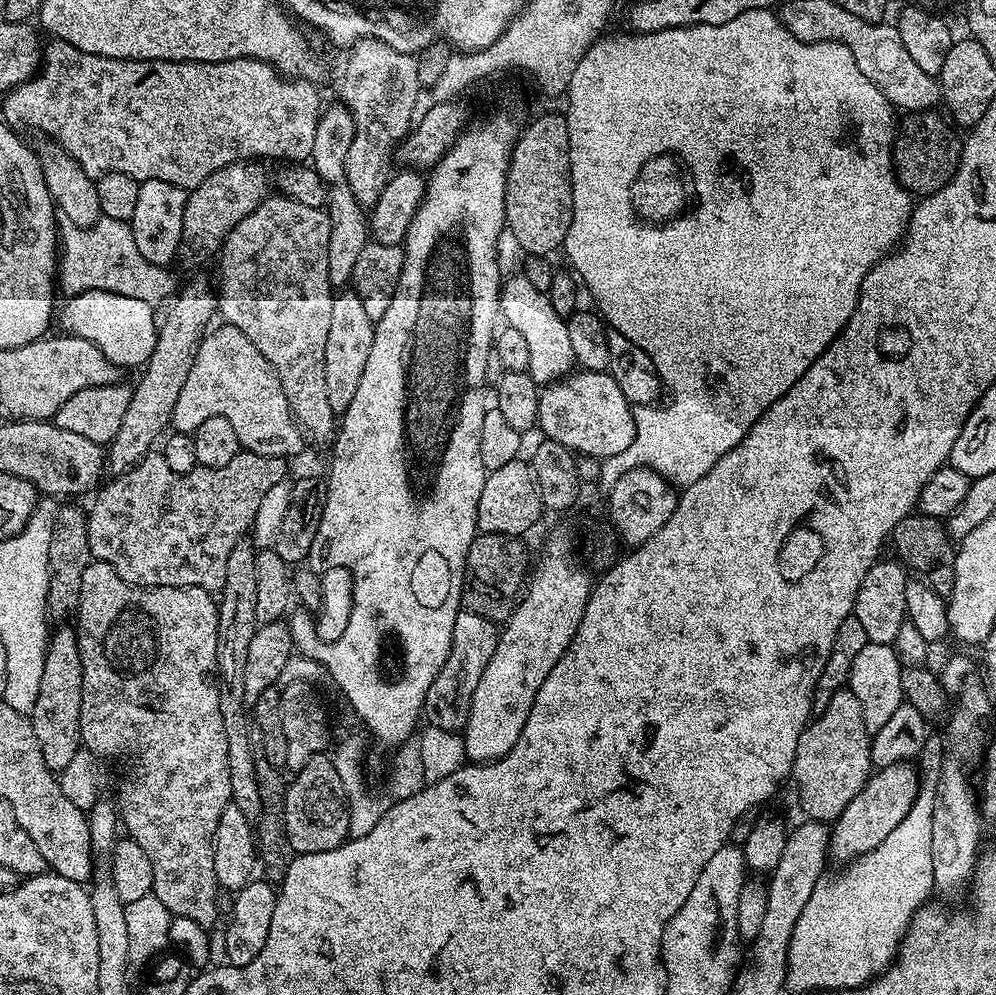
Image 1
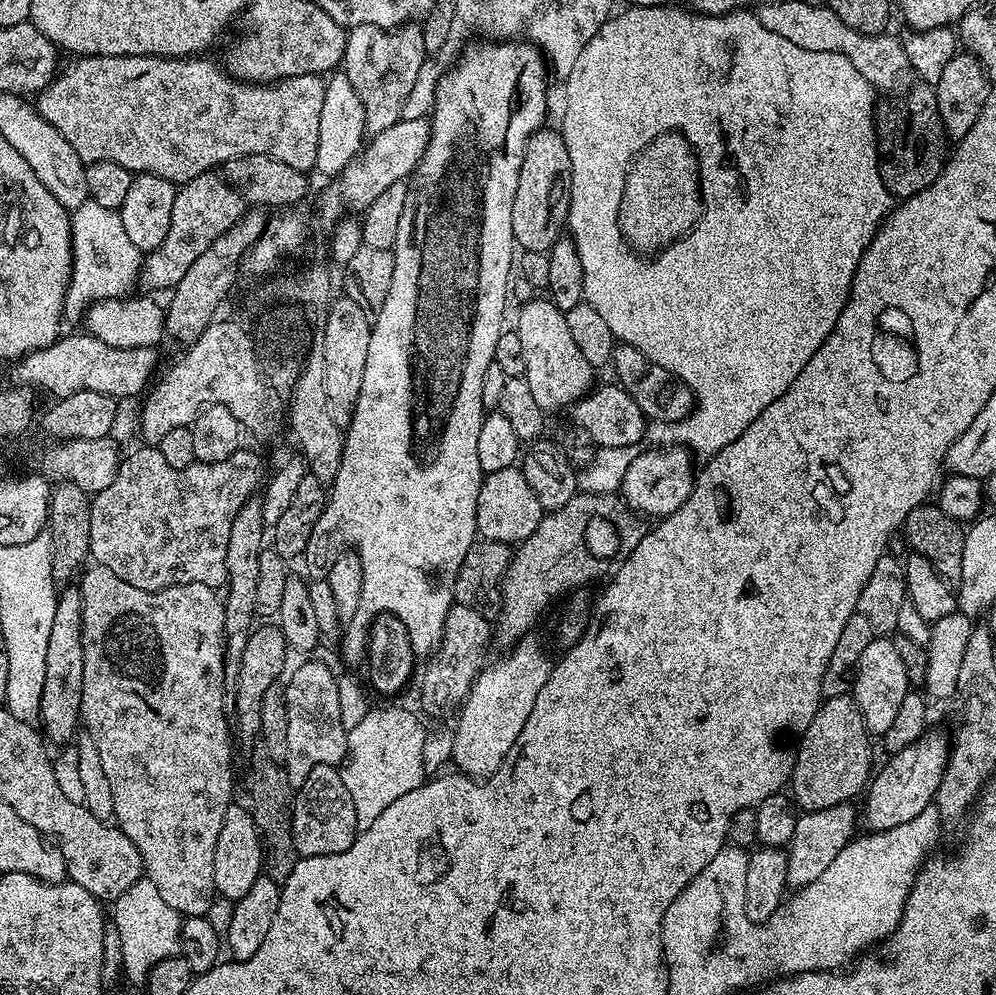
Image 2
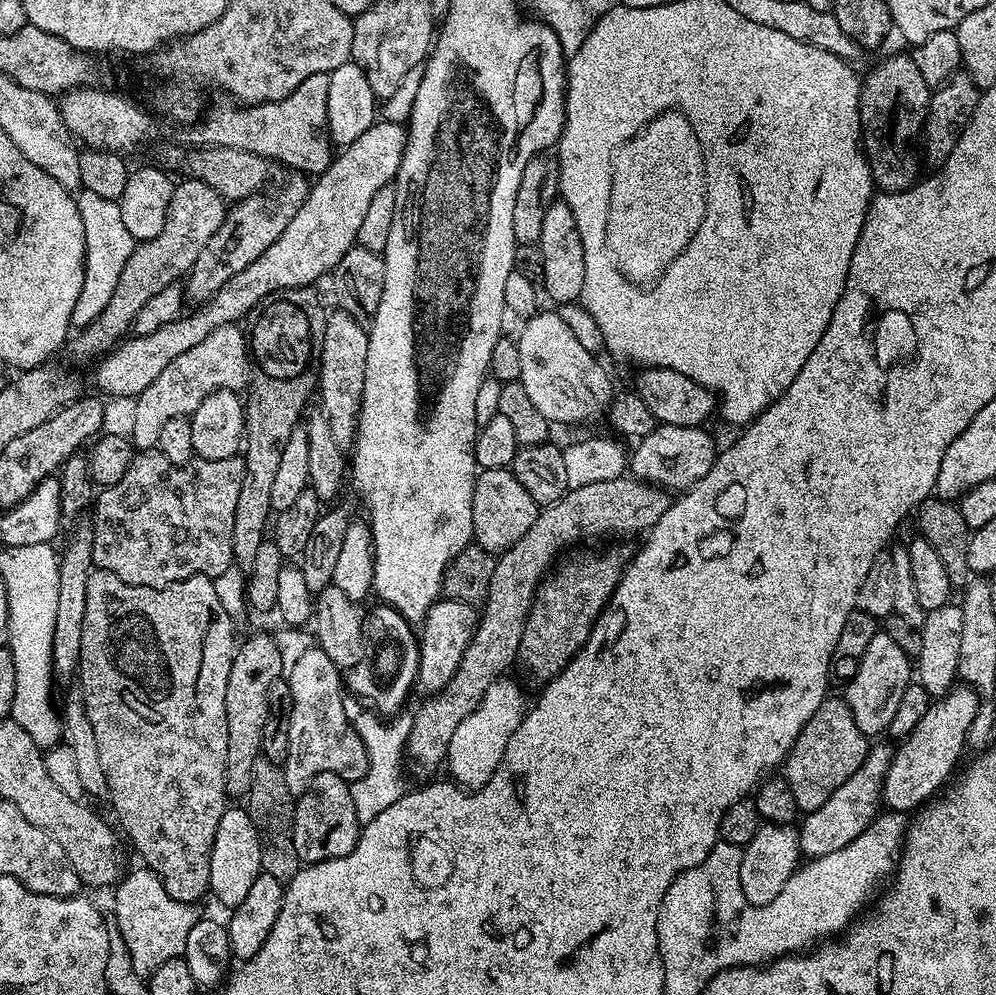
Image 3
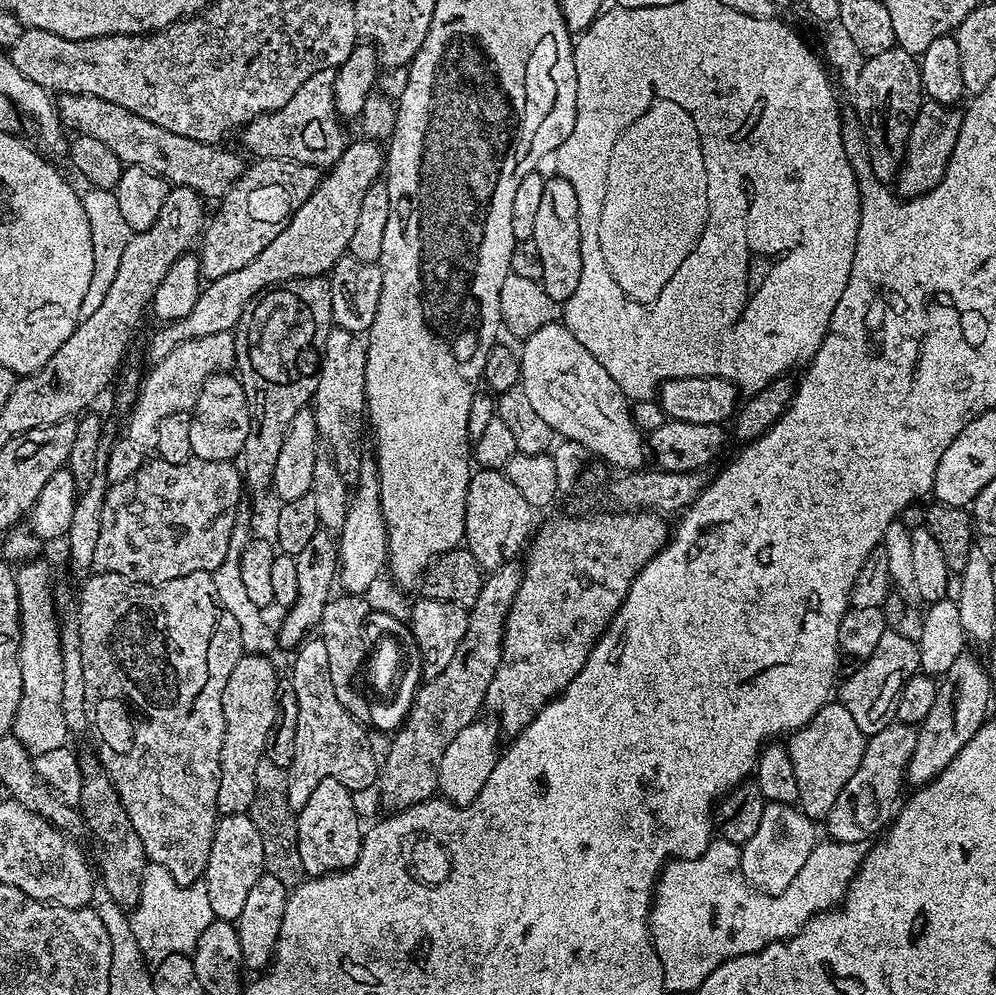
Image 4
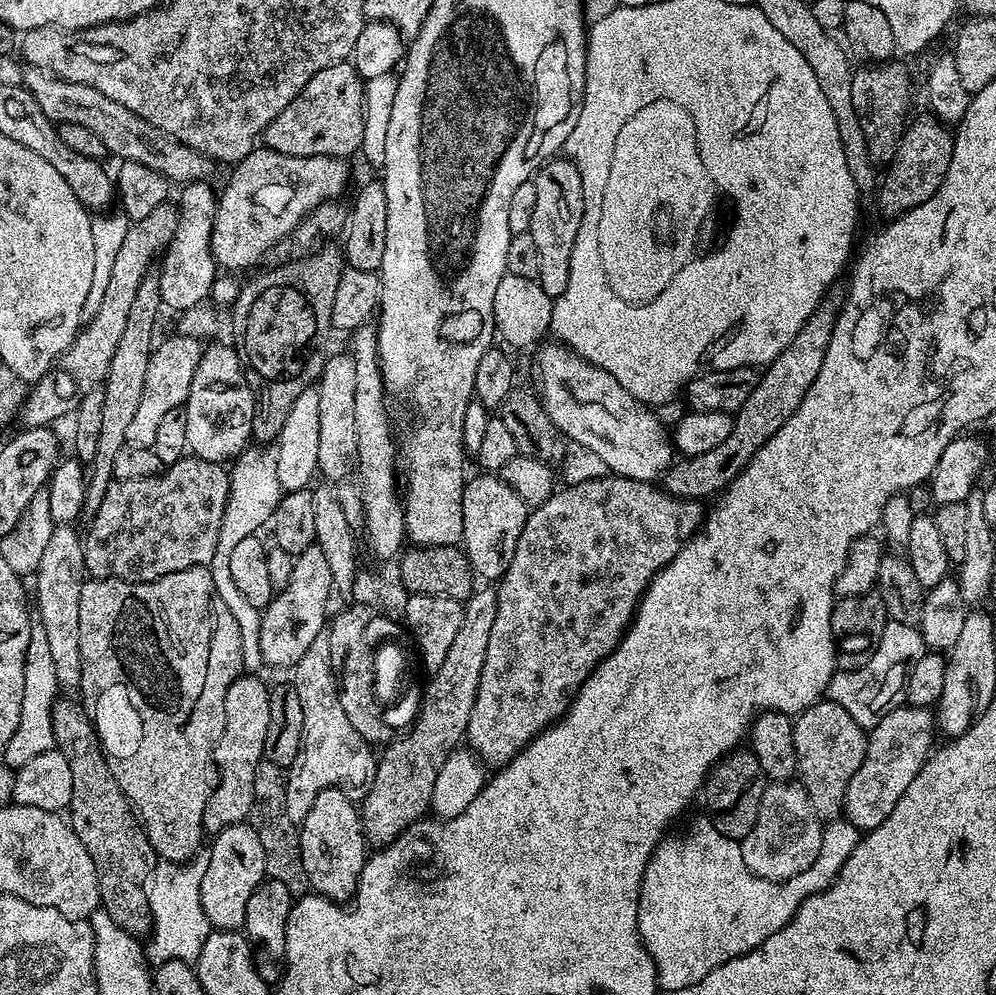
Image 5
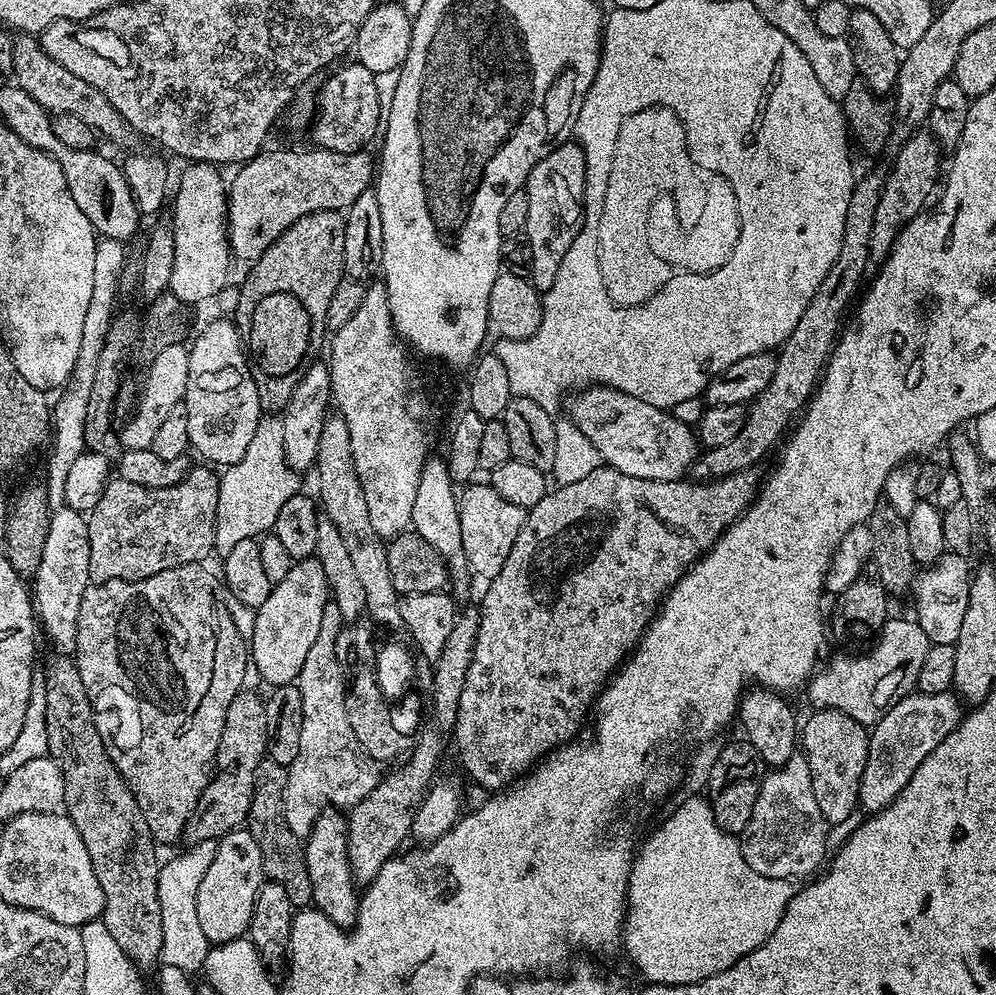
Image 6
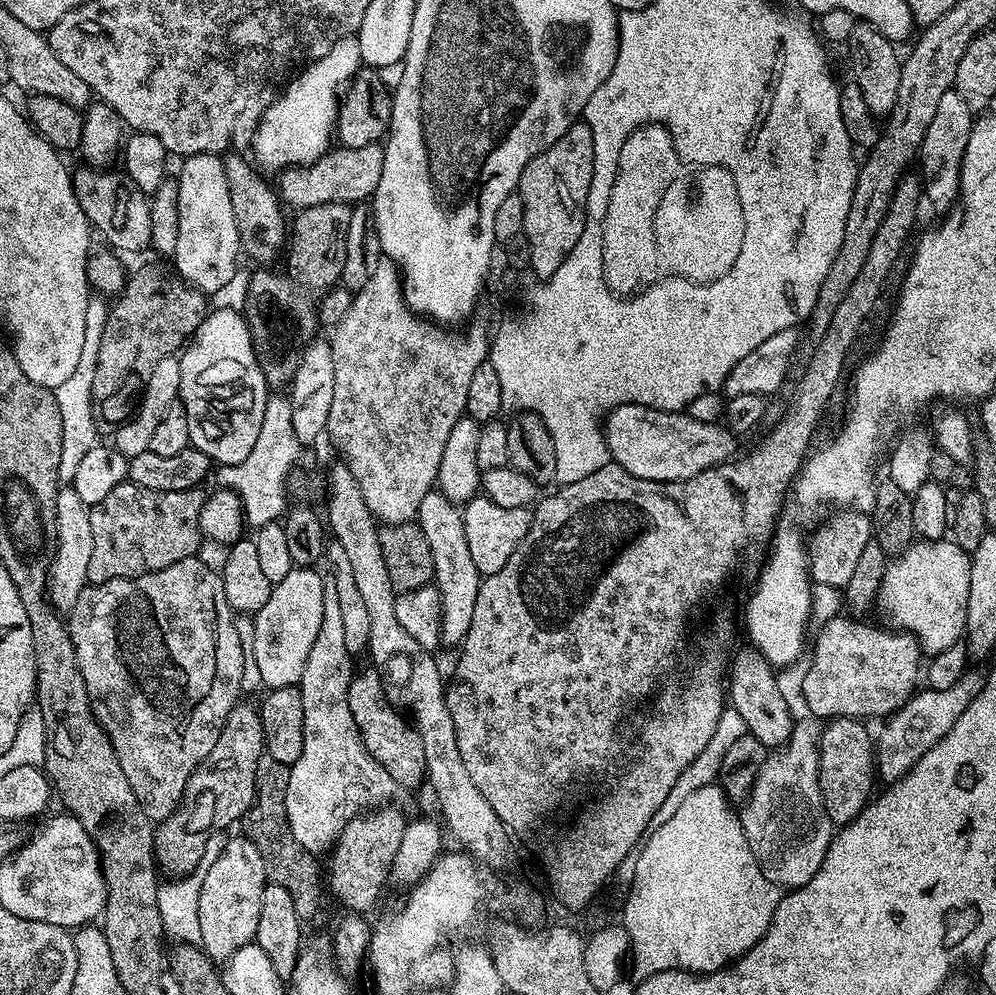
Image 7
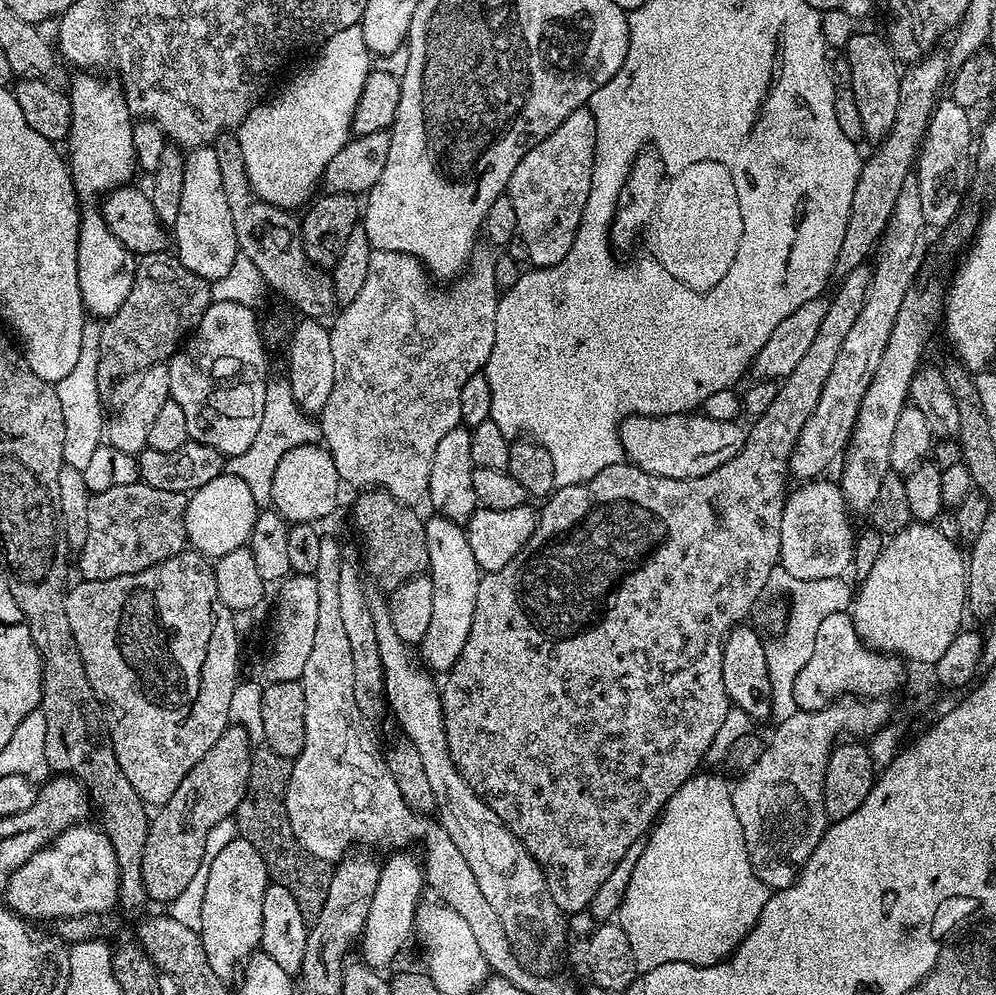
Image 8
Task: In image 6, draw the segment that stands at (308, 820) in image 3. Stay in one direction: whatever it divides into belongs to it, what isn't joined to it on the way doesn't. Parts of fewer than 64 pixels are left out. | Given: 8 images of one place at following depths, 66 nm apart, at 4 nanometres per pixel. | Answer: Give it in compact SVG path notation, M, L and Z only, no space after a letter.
M336 810L321 812L310 834L303 841L303 846L306 870L310 874L312 904L316 911L326 914L339 928L351 929L360 913L360 896L358 885L352 879L352 867L348 857L347 819Z

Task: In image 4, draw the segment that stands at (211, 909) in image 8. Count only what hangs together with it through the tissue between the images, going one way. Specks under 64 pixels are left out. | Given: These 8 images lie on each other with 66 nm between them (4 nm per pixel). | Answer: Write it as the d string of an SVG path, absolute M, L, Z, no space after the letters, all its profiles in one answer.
M239 812L233 816L220 816L214 842L210 846L210 858L202 877L204 890L209 894L210 908L215 919L235 922L250 895L254 882L264 875L262 838L258 826L254 826L251 815Z

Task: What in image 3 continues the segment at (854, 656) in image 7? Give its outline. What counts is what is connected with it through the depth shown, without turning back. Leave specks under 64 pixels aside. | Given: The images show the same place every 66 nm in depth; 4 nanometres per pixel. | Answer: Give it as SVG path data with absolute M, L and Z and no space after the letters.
M877 631L876 637L866 646L866 654L860 659L858 674L846 685L846 699L854 714L854 722L858 722L858 730L862 730L869 738L887 733L890 722L898 710L898 702L902 702L902 694L914 676L914 664L904 653L902 646L894 642L888 633Z

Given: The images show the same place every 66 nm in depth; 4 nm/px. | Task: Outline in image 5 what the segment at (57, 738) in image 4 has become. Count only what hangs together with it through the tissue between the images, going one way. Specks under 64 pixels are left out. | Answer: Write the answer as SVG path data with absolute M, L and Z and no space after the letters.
M39 622L33 623L30 646L26 646L26 682L22 685L22 718L18 718L18 730L14 730L14 738L10 738L10 742L2 748L9 769L21 768L23 764L30 762L30 758L38 758L38 754L46 754L55 749L52 708L60 691L60 683L54 674L54 661L46 639L46 630Z

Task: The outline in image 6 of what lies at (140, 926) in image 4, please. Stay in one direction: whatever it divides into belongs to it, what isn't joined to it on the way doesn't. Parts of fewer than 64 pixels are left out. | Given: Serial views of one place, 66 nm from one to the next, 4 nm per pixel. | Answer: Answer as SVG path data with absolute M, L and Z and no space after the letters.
M206 839L201 844L191 845L190 850L168 861L160 867L158 878L159 906L162 909L162 950L160 961L176 966L189 974L199 971L205 962L210 947L208 939L202 934L197 910L197 894L202 877L209 870L217 854L217 840Z

